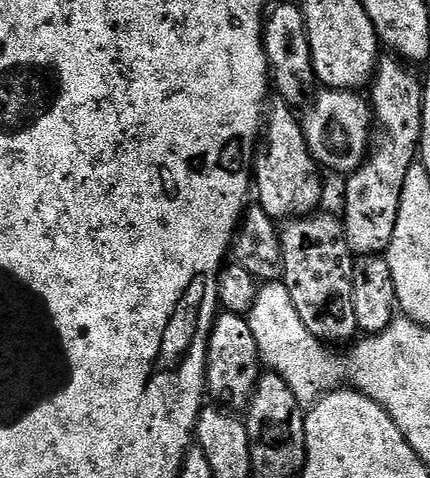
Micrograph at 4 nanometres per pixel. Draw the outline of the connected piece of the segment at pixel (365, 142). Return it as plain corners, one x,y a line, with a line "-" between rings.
320,90
303,109
304,137
310,154
321,169
351,174
364,165
364,157
374,139
374,117
371,103
360,96
363,95
359,91

